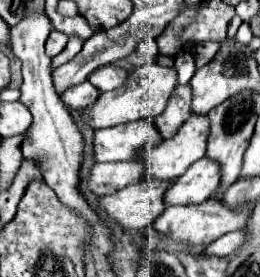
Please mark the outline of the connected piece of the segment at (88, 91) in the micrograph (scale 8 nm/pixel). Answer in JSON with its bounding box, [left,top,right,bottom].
[60,80,100,112]

